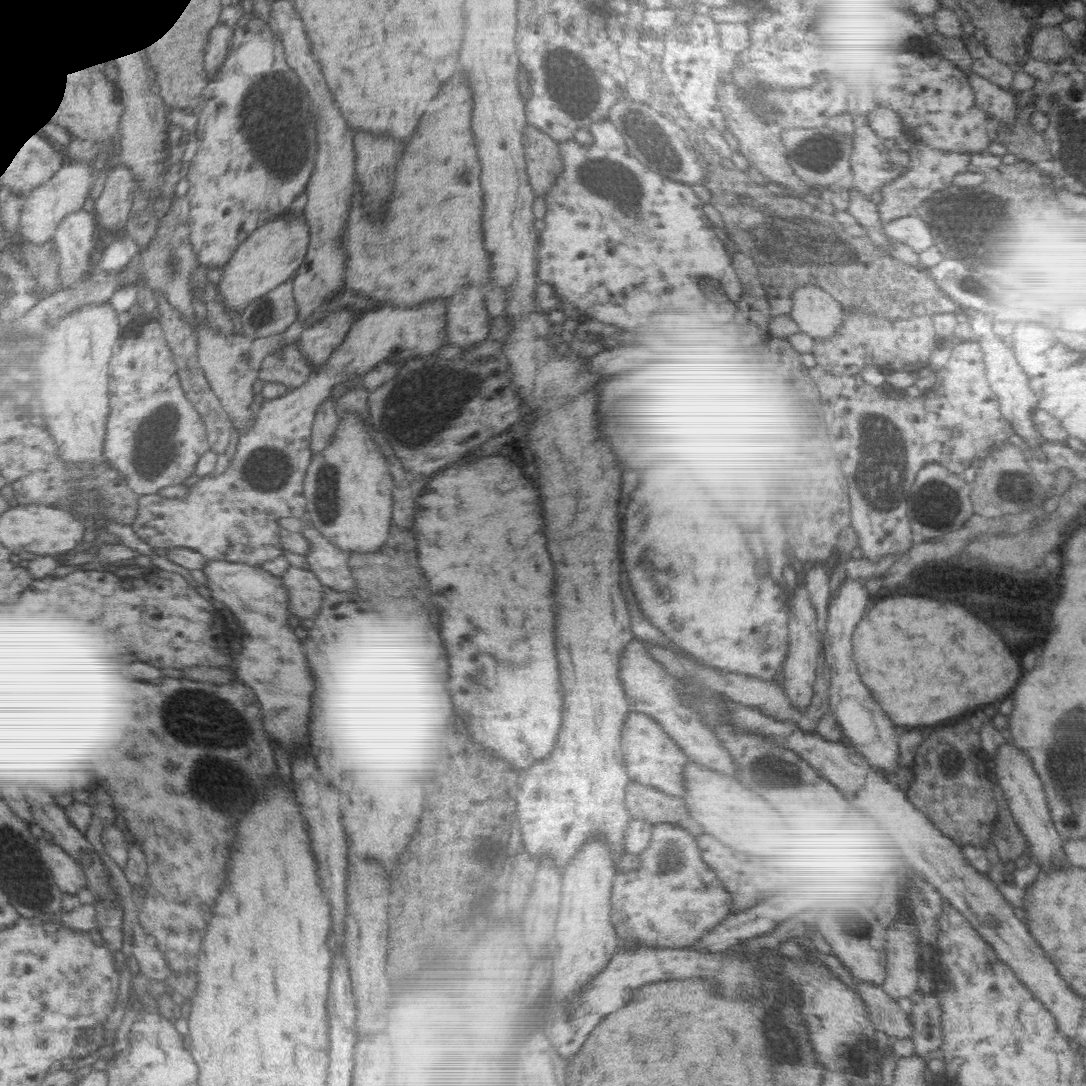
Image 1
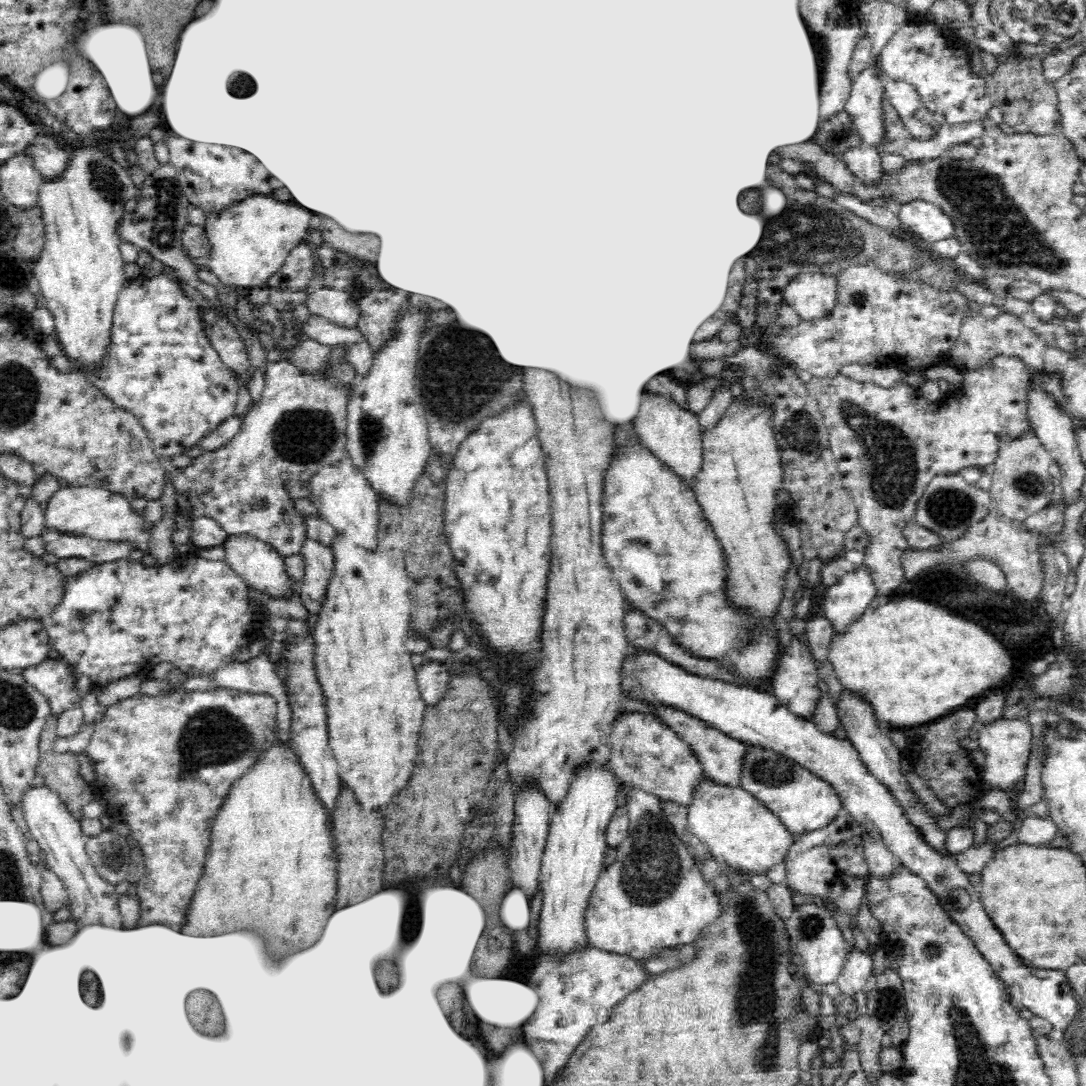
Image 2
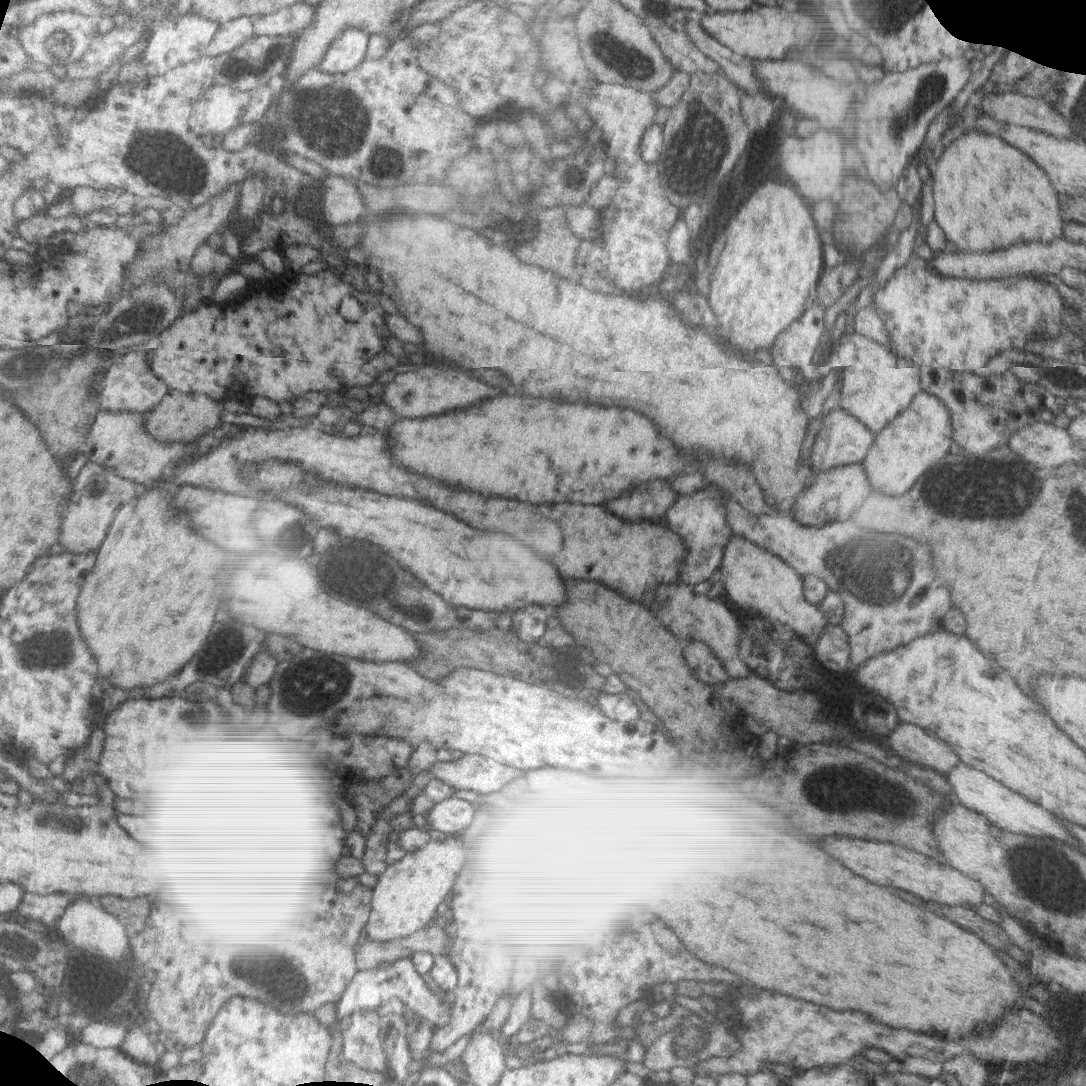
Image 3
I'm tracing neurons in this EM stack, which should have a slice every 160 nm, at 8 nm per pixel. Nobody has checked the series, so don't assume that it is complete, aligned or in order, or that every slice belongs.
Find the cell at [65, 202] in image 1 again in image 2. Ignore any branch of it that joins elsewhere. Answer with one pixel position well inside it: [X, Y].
[19, 183]

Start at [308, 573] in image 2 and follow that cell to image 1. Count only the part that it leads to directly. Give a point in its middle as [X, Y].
[300, 582]

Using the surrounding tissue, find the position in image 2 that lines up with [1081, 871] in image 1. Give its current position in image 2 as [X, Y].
[1050, 852]

